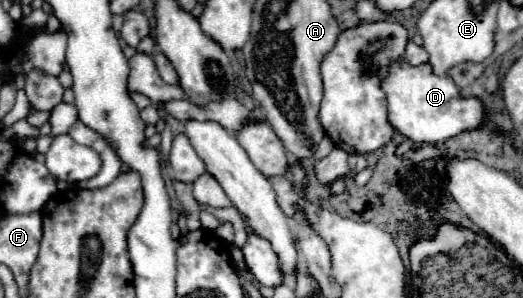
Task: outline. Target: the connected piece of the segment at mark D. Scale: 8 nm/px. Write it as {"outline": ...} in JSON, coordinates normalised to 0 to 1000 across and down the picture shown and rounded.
{"outline":[[[761,205],[742,238],[742,258],[734,265],[734,312],[742,326],[742,406],[776,460],[784,460],[795,480],[841,480],[868,453],[880,453],[883,440],[906,440],[918,433],[929,406],[929,359],[914,326],[883,326],[880,299],[857,252],[834,252],[822,225],[822,211],[811,218],[784,218],[776,205]]]}

